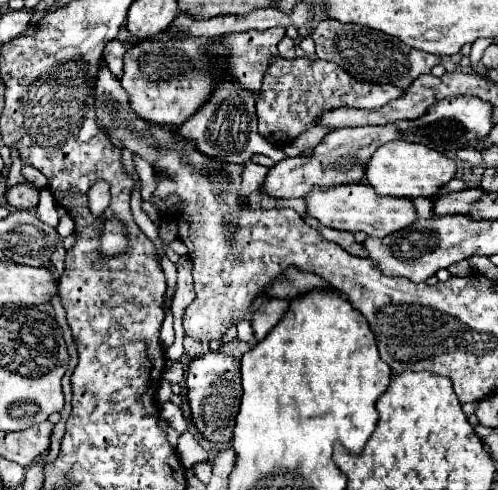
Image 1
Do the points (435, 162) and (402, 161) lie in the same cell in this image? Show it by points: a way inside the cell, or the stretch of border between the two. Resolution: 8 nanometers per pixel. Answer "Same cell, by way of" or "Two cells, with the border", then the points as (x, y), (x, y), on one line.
Same cell, by way of (418, 172)

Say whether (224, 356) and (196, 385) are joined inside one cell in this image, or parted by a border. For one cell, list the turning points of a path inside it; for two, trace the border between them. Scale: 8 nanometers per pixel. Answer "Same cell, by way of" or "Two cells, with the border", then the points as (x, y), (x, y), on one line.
Same cell, by way of (205, 367)

